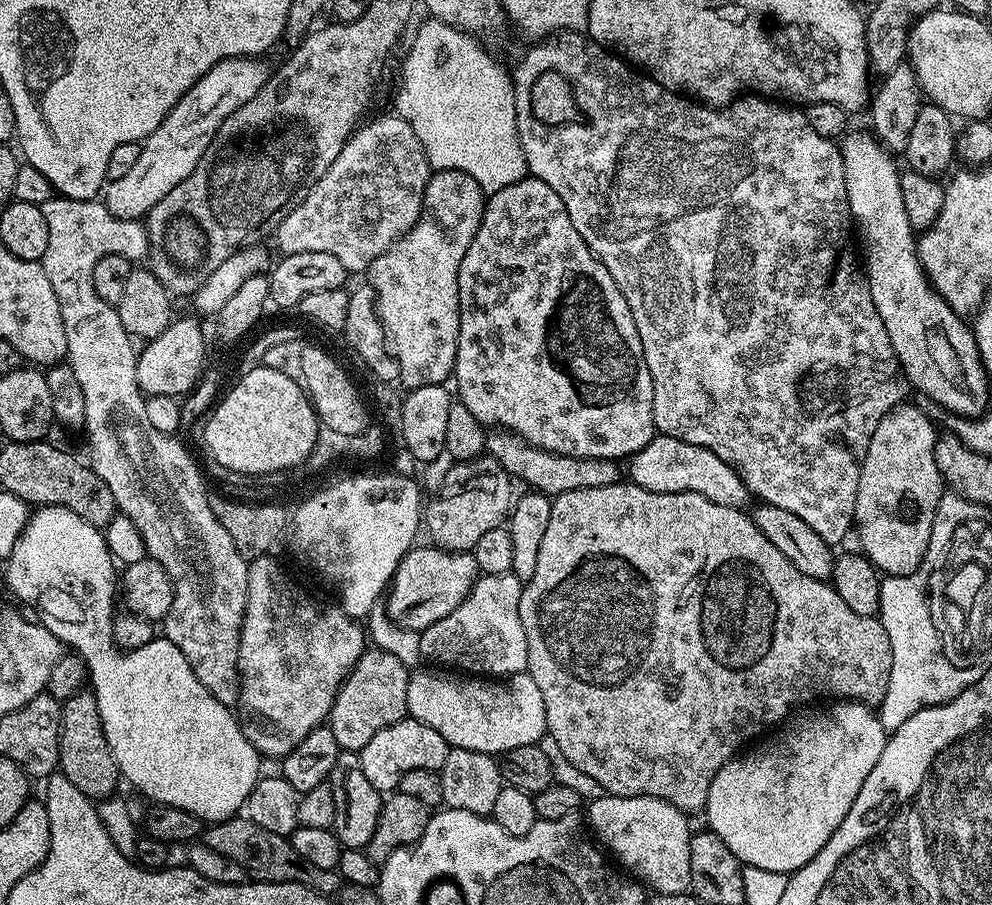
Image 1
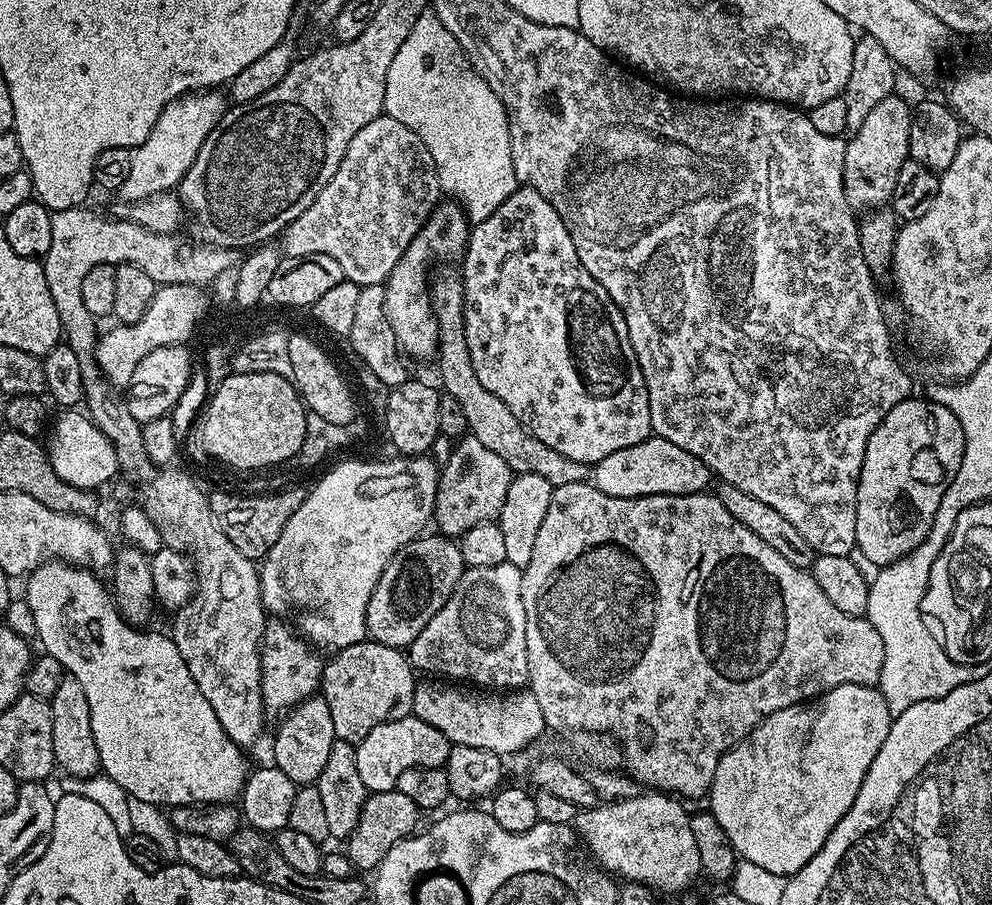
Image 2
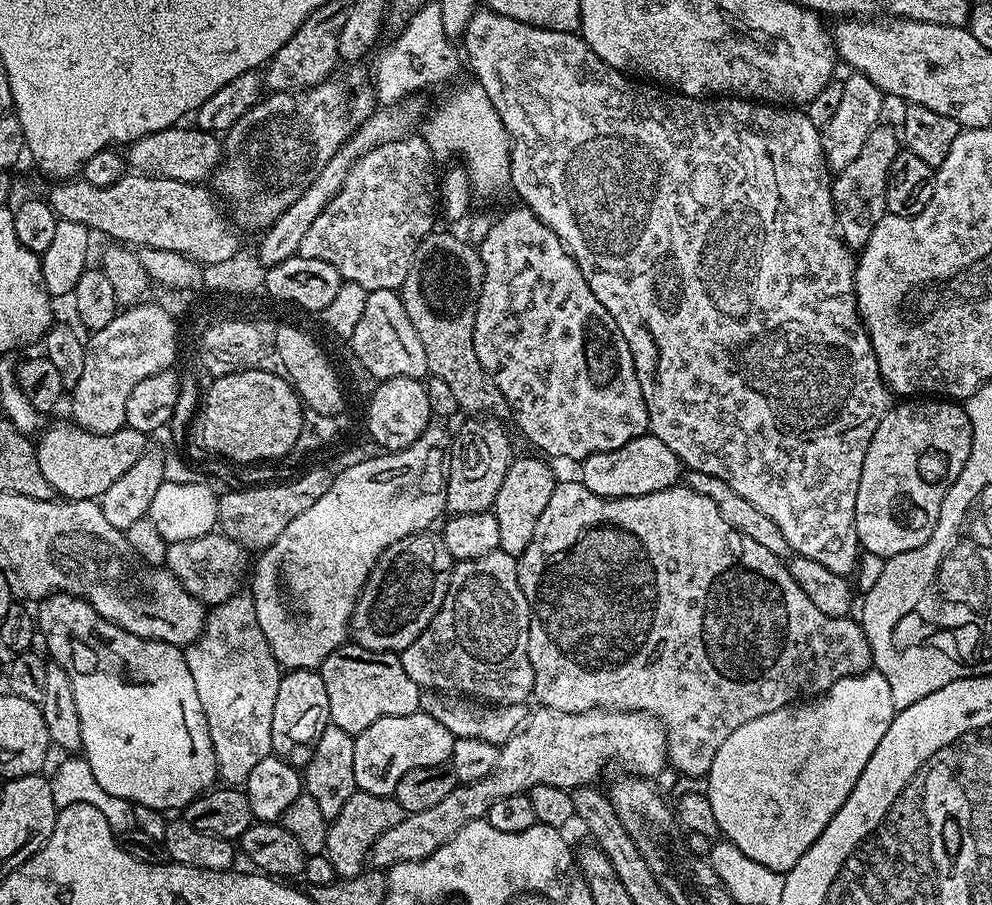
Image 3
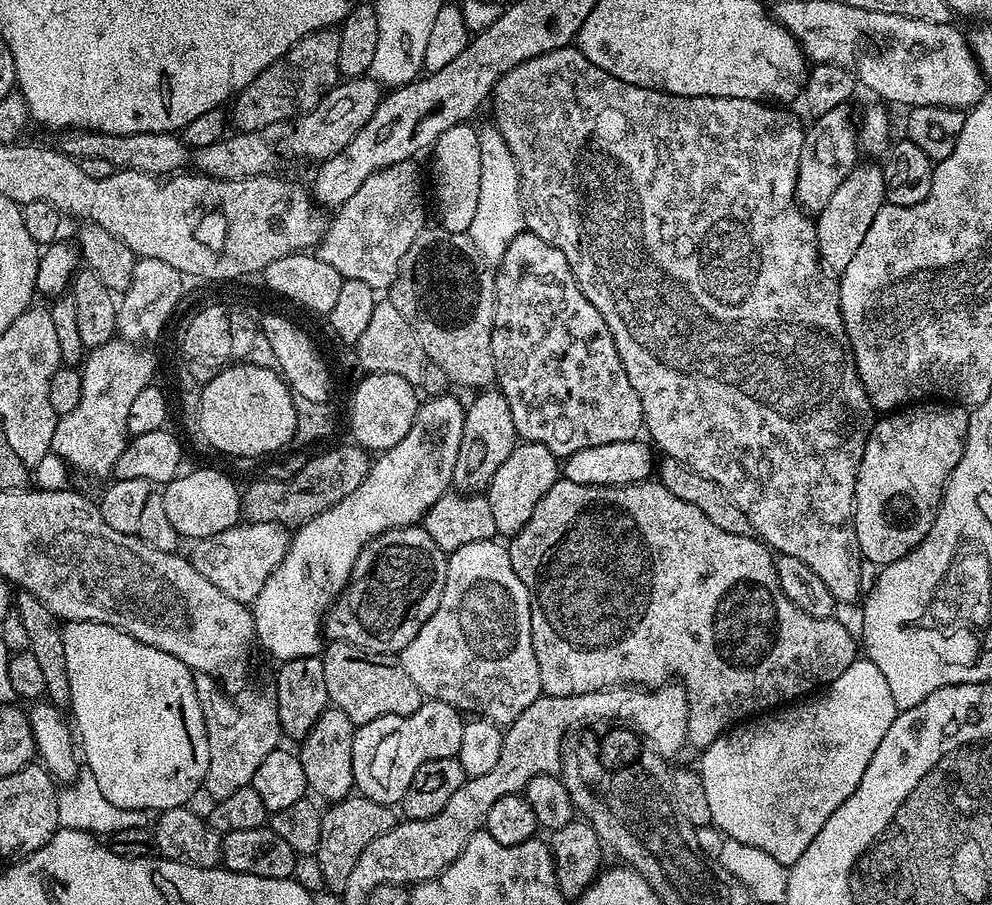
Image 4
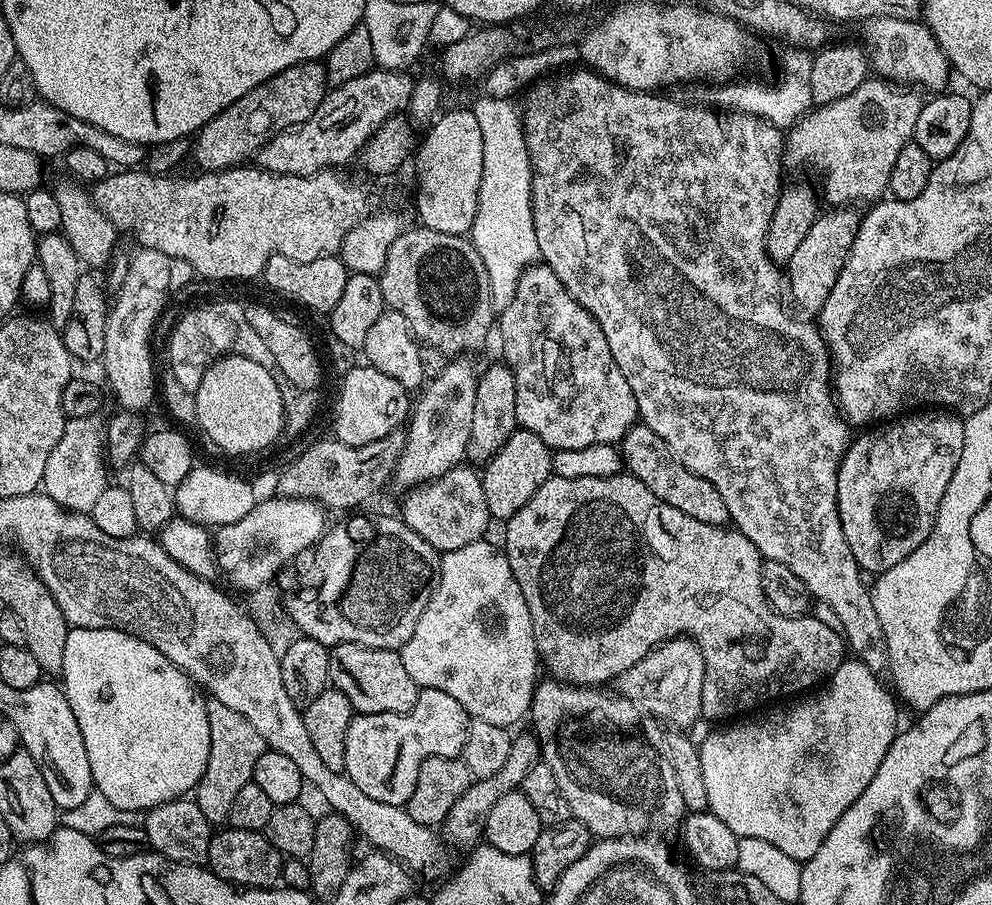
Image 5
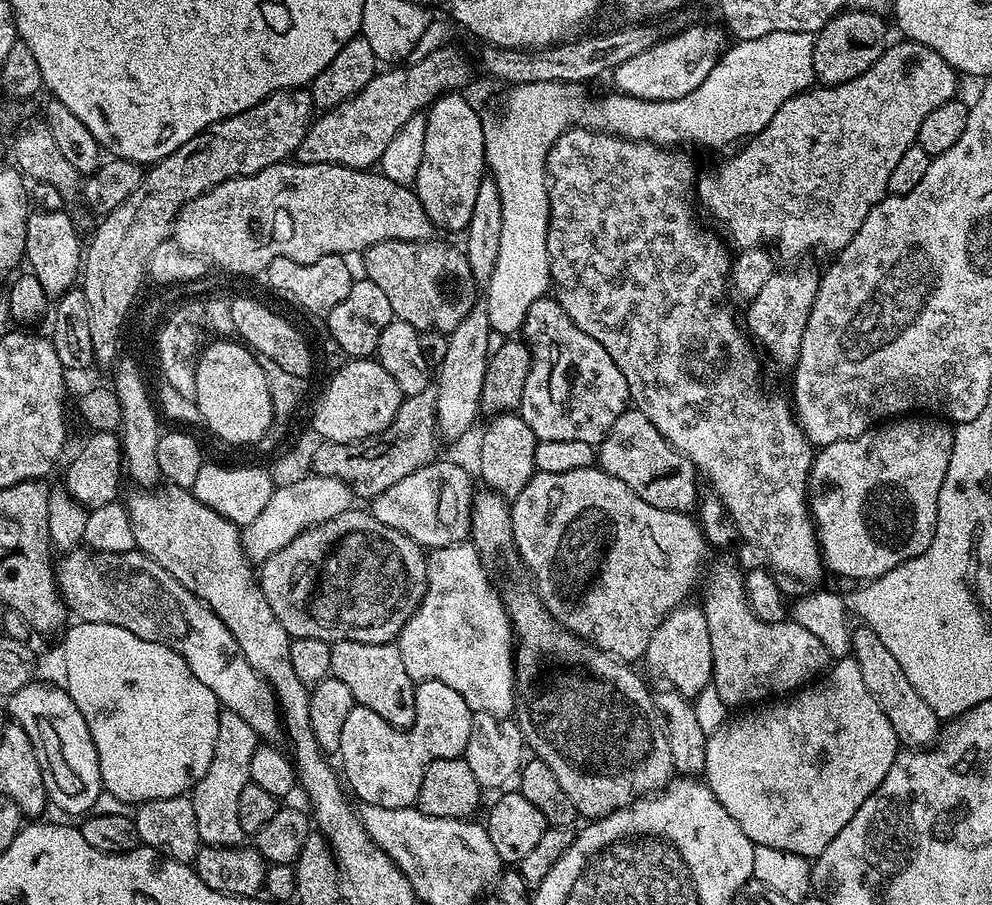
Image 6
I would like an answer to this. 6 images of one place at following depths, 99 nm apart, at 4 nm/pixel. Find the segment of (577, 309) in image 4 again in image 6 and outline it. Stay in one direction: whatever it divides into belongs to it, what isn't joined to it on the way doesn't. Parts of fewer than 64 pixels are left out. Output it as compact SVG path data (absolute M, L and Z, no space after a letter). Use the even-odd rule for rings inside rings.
M555 298L532 303L524 319L522 339L532 355L518 409L526 426L534 430L537 441L599 445L630 406L626 378L614 366L614 358L606 354L606 346L579 328Z

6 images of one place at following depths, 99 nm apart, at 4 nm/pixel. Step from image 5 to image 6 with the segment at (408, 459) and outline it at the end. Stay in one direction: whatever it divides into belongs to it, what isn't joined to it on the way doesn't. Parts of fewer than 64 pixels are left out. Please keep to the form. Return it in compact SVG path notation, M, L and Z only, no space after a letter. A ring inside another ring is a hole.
M478 302L458 322L454 331L447 333L448 345L446 358L442 358L442 366L438 369L434 380L436 390L436 430L441 437L448 440L460 440L472 428L476 416L481 415L480 395L482 394L482 378L486 374L490 355L490 329L488 327L488 309Z

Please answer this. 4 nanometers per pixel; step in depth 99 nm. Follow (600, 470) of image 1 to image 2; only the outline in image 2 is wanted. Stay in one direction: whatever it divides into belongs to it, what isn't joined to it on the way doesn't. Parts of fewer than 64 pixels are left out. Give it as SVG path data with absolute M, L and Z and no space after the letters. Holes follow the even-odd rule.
M452 266L440 267L435 269L430 280L432 309L440 335L440 380L444 383L443 391L462 405L470 435L478 438L478 442L482 442L482 446L487 446L493 454L498 454L498 458L502 458L502 462L506 462L506 466L510 466L514 474L539 474L541 478L546 478L546 482L550 482L553 488L585 483L590 476L589 465L574 462L574 458L566 458L566 454L550 450L546 442L538 442L538 438L534 438L534 434L527 432L522 422L518 422L518 418L510 414L506 402L494 398L494 394L490 394L490 390L486 390L482 382L478 382L478 374L474 374L474 364L470 362L470 352L466 350L464 282L457 269L455 272Z

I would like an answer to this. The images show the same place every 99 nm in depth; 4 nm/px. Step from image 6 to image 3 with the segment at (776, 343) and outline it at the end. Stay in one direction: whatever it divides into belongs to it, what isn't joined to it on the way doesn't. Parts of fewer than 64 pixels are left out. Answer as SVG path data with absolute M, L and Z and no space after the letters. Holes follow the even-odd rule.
M878 126L866 138L858 158L846 166L846 170L835 173L832 180L832 200L836 204L836 227L840 229L840 237L853 250L866 246L870 234L874 234L874 226L883 218L888 210L886 206L886 186L890 174L890 162L902 151L898 132L892 128Z

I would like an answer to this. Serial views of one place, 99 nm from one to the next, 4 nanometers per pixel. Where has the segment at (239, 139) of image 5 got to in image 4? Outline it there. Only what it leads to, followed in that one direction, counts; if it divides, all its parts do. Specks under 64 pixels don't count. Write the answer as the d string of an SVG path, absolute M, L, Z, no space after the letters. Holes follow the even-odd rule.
M335 27L323 28L321 32L309 32L278 62L266 66L250 86L237 92L230 104L230 120L242 132L262 130L274 122L295 120L296 117L305 115L315 110L326 98L330 89L335 88L341 79L338 66L338 46L340 33Z

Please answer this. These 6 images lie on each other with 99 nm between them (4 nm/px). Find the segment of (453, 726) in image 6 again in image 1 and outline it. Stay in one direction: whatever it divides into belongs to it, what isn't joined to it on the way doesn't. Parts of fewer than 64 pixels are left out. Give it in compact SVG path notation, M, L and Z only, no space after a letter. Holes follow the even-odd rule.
M405 718L394 722L394 726L386 726L366 742L358 755L362 774L374 785L381 794L391 793L399 789L402 774L410 774L410 770L430 770L435 772L446 762L450 746L438 734L438 730L430 730L422 722Z

